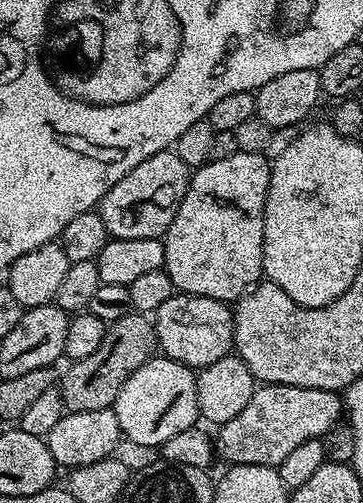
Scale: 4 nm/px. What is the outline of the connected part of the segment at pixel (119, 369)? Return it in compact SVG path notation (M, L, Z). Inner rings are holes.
M131 312L119 320L108 323L105 327L103 344L91 352L91 356L83 356L83 360L73 362L66 374L59 378L59 389L65 401L66 411L95 412L107 410L119 396L119 388L144 362L154 357L158 349L157 334L153 330L152 321L140 312Z

